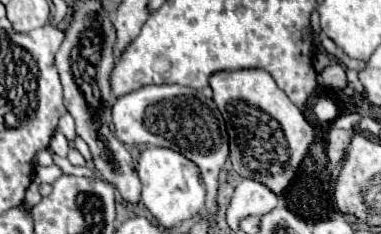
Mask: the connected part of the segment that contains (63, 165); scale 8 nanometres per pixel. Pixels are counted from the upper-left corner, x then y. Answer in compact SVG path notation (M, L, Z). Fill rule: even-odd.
M47 148L47 150L51 152L55 166L59 166L63 174L73 174L73 176L93 176L93 172L91 172L89 168L77 168L77 166L73 166L69 160L65 160L65 158L59 158L59 156L57 156L57 154L55 154L51 148Z

